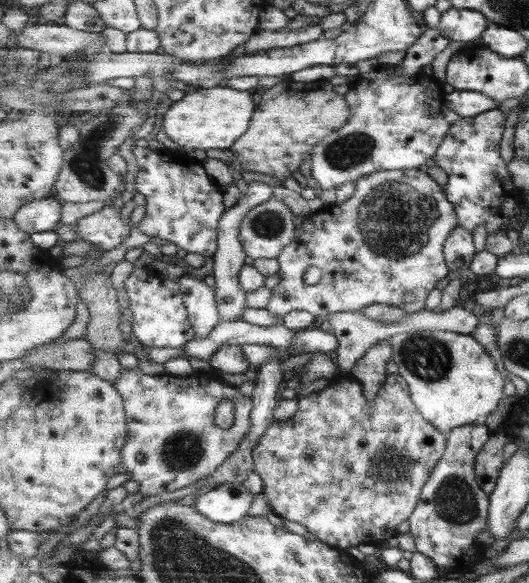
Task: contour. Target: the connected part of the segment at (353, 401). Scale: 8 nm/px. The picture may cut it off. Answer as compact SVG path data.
M339 373L332 380L331 385L327 389L324 389L324 391L300 398L298 411L290 421L283 422L275 419L269 425L269 428L262 434L256 447L253 448L254 471L262 479L262 491L266 494L272 506L273 513L282 519L301 524L307 528L307 531L324 543L345 550L348 547L358 547L358 545L362 544L375 545L383 541L388 541L400 534L398 527L404 521L409 521L410 516L416 511L418 504L421 502L423 487L429 482L433 470L436 469L441 459L445 457L448 442L448 435L442 433L433 423L430 423L416 407L409 384L399 373L389 375L386 384L380 389L377 401L375 401L375 407L369 407L367 397L365 396L365 388L362 387L360 381L350 373L345 373L344 375Z

